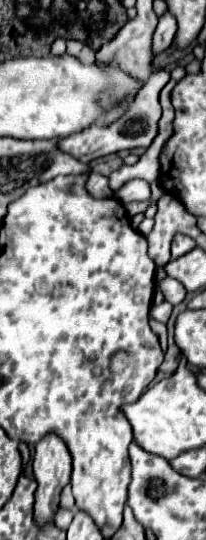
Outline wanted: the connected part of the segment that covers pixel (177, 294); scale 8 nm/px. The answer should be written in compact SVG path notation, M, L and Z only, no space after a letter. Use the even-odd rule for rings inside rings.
M161 278L159 280L159 290L161 290L161 294L163 294L163 298L165 298L165 302L169 302L169 304L179 304L179 302L183 302L183 298L185 298L185 288L183 288L183 284L179 284L177 280L173 280L173 278Z

